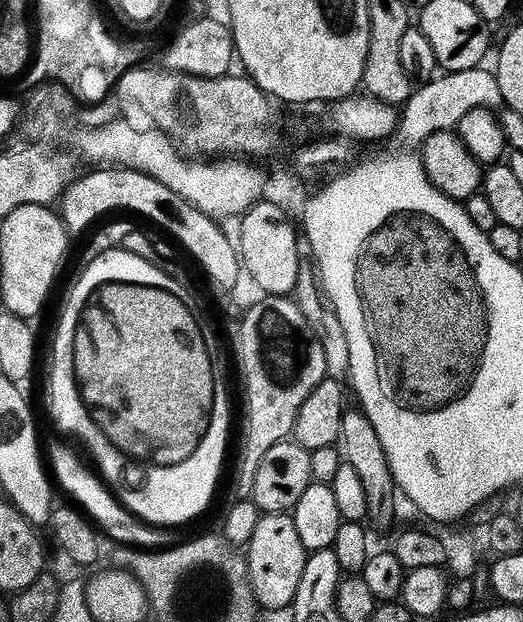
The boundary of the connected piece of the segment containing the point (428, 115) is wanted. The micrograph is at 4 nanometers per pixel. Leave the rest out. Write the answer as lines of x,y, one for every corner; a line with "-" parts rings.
486,68
442,72
419,86
422,87
419,90
417,87
401,107
396,129
397,136
414,144
421,144
425,138
432,136
432,132
454,130
460,116
464,116
464,112
472,112
472,108
483,106
486,110
497,111
502,106
500,84
496,84
493,73

